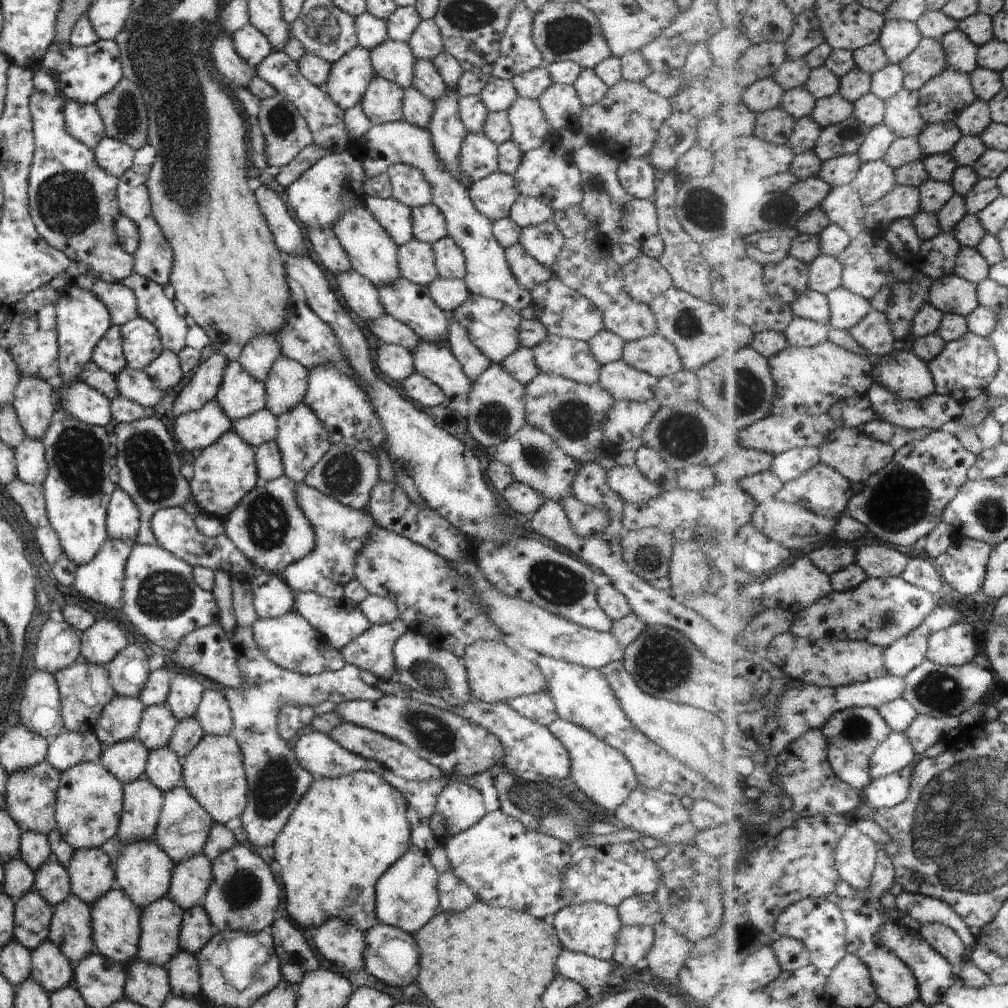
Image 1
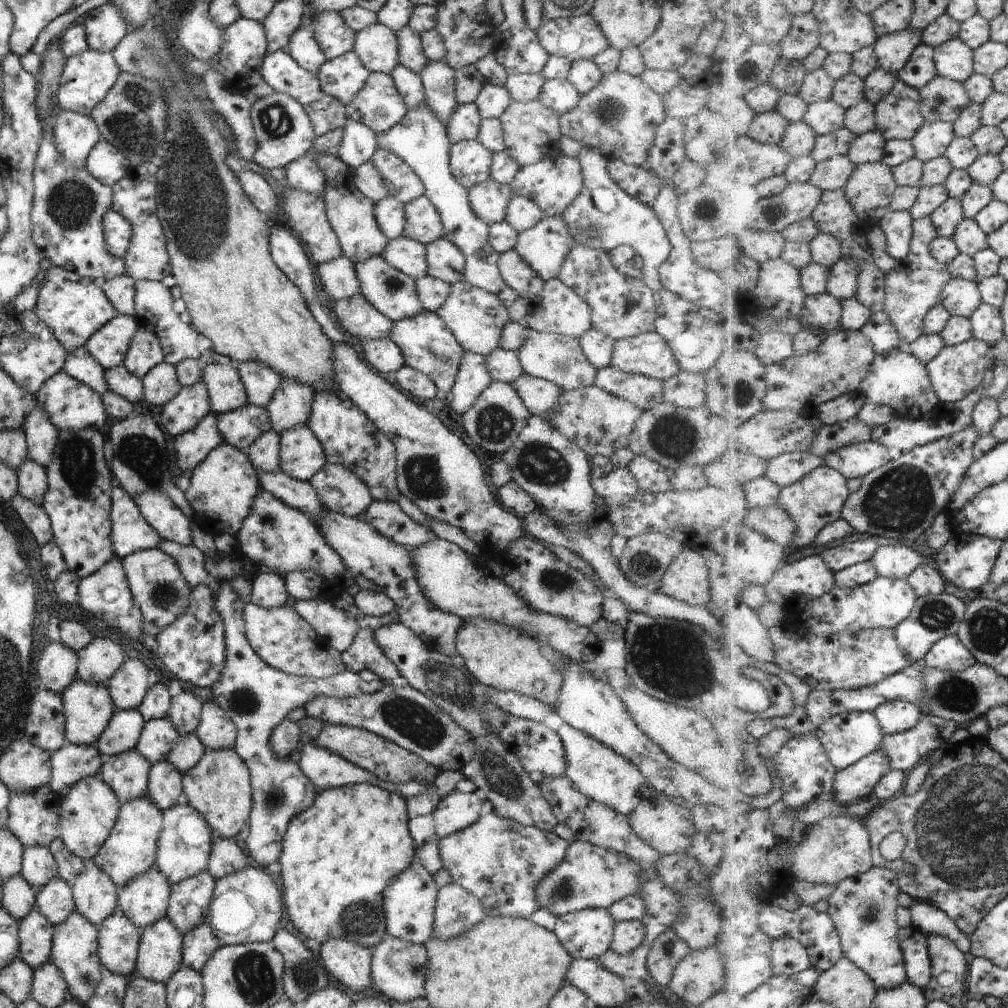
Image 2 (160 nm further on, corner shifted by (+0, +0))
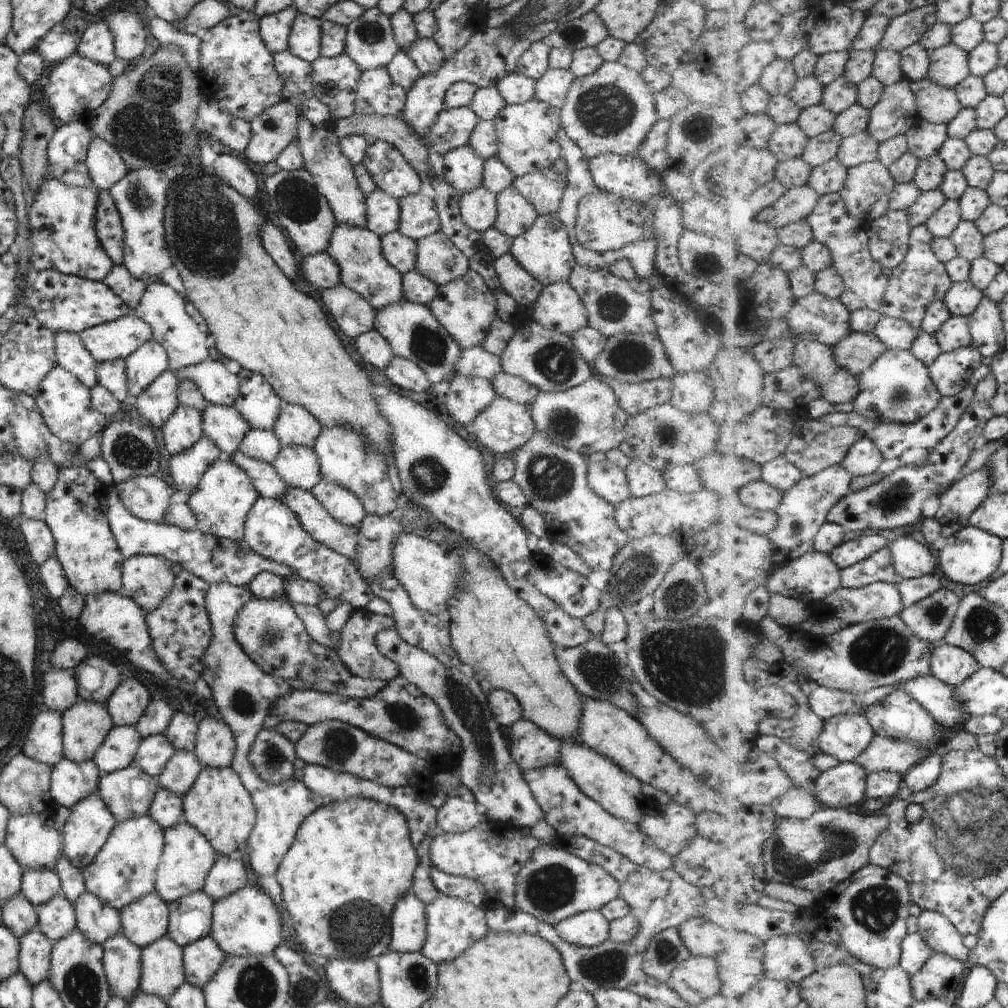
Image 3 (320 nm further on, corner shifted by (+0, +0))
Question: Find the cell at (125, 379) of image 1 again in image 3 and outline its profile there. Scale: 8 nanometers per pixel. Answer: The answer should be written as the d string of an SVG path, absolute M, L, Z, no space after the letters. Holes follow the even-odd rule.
M112 360L96 363L96 383L108 390L120 403L127 407L134 400L129 396L124 373L124 360Z

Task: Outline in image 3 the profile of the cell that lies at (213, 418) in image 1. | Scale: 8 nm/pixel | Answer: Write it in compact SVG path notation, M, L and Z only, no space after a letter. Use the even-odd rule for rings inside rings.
M207 436L201 437L189 448L184 448L179 454L169 460L169 472L176 490L183 494L191 494L199 484L199 479L209 464L215 460L228 458Z

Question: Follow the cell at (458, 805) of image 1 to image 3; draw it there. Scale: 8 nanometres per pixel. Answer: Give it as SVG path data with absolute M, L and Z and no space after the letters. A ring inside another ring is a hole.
M447 797L436 809L436 826L443 833L460 833L473 828L481 821L475 811L475 802L460 797Z

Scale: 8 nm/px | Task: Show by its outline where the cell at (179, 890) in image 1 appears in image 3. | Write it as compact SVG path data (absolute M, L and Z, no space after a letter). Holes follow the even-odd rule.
M201 890L167 904L168 927L165 935L181 948L207 937L212 923L213 903Z

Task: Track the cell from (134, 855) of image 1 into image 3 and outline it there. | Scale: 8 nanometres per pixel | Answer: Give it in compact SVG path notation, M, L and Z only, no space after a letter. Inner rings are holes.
M155 892L123 907L119 912L120 932L137 948L154 943L166 934L168 908Z

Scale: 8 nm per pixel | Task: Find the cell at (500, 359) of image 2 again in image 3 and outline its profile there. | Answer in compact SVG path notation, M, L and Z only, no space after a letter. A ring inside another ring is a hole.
M479 347L467 348L461 350L459 356L453 362L452 375L447 378L446 382L453 376L467 376L467 378L483 378L491 380L492 376L501 372L501 362L499 356L489 354L487 350Z

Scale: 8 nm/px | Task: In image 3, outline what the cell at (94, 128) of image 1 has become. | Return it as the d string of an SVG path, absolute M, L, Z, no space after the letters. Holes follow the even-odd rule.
M84 121L57 124L46 148L48 176L66 185L96 190L84 165L91 138L91 130Z

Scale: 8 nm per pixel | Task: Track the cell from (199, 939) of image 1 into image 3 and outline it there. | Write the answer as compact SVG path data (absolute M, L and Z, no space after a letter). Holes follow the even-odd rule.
M209 936L185 945L182 948L184 982L195 988L204 988L207 980L217 972L219 964L225 960L225 956Z

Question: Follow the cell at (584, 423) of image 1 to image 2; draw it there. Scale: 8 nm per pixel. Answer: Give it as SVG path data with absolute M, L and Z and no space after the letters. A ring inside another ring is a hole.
M521 373L517 378L507 383L519 397L530 415L538 416L546 421L546 416L552 411L562 391L552 382Z

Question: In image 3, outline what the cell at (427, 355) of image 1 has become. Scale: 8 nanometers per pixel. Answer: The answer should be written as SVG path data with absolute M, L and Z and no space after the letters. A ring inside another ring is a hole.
M399 300L385 308L375 310L373 329L389 344L394 356L409 360L425 374L430 384L446 381L452 375L453 362L461 350L455 340L441 328L429 308L408 301Z

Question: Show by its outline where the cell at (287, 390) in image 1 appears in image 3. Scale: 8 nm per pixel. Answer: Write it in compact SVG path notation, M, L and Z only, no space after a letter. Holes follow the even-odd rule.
M284 403L279 408L279 414L273 424L273 433L281 447L283 446L307 446L313 447L313 440L321 432L321 424L305 412L305 408L297 404Z

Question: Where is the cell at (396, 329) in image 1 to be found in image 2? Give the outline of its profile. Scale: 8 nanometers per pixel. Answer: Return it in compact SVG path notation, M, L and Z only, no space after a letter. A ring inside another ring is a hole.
M361 295L334 301L330 313L337 326L361 340L388 338L392 327L392 321L375 310Z

